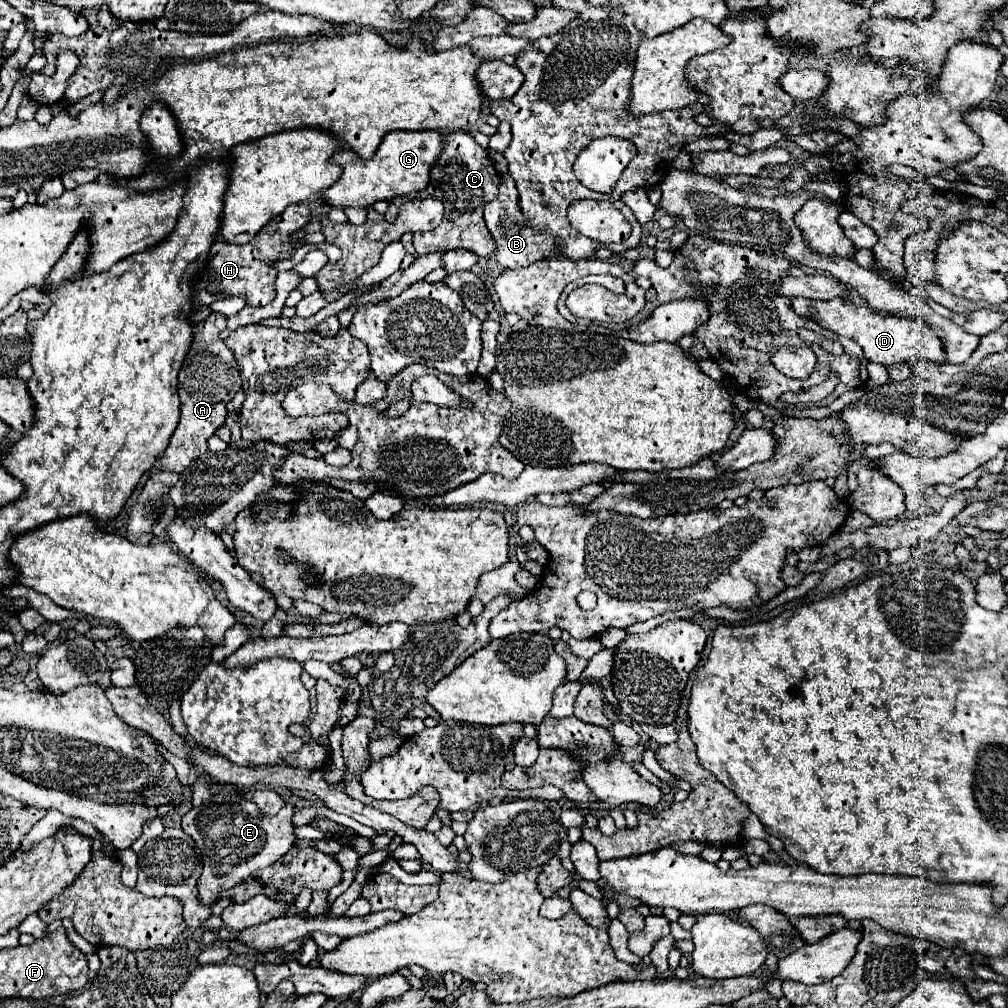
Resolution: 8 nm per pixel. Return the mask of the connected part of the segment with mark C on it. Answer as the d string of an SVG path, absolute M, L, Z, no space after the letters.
M452 131L444 141L444 149L440 157L434 161L430 171L430 185L426 193L430 197L438 197L444 207L444 219L438 229L426 233L414 233L412 245L418 255L428 255L444 249L466 249L476 253L478 257L490 257L496 251L492 235L486 229L482 209L488 201L492 201L500 187L500 175L488 157L488 151L482 149L470 133Z

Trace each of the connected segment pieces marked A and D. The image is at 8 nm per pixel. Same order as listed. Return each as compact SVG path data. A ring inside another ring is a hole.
M210 313L208 319L194 325L194 339L178 375L178 395L182 401L180 423L174 435L170 437L168 447L160 455L162 471L182 473L198 455L208 451L208 439L214 435L214 431L224 423L228 415L226 403L232 401L236 391L242 387L236 359L232 357L224 341L218 337L224 329L226 317L218 313Z
M798 297L792 301L792 309L798 317L812 319L824 329L830 329L838 335L844 335L852 341L856 341L864 357L868 361L880 363L880 365L894 365L894 363L904 363L906 359L928 359L938 365L946 365L946 351L942 339L922 321L910 319L910 317L898 317L898 315L880 315L872 311L870 307L846 303L842 299L834 301L808 301L804 297Z

